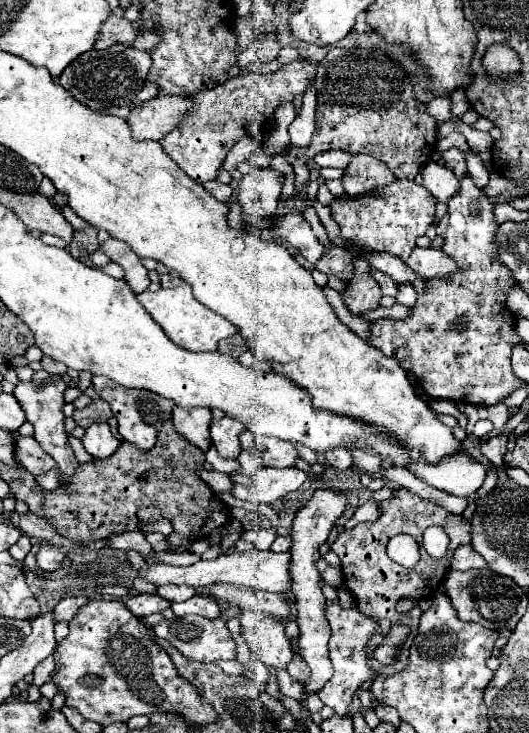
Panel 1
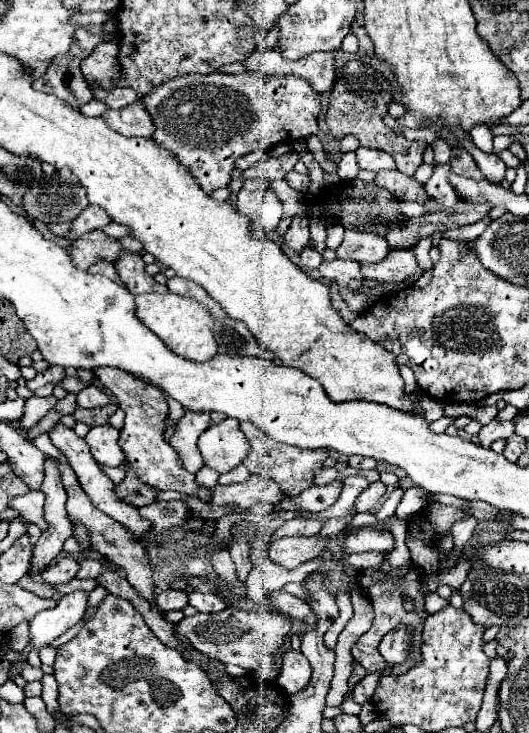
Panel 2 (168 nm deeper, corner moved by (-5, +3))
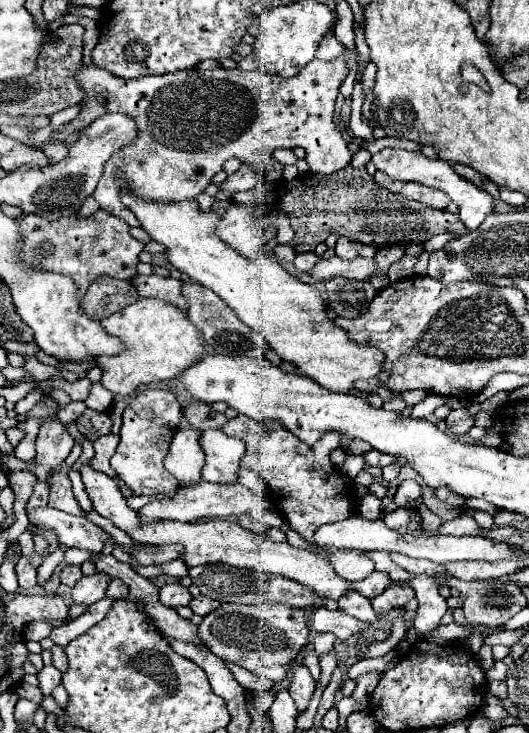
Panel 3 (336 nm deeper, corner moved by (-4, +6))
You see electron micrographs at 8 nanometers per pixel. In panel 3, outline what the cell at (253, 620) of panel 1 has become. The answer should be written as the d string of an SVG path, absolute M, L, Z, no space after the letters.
M296 665L292 671L292 685L290 685L290 695L296 701L298 713L304 713L308 709L308 703L312 699L312 693L316 689L316 681L312 679L310 671L306 665Z

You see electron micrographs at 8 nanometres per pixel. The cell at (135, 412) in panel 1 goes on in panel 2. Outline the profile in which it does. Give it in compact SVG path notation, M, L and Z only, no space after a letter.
M97 368L95 376L99 378L101 386L117 398L119 408L125 412L125 426L121 430L119 444L125 452L127 464L133 468L137 478L157 490L177 490L177 492L193 494L193 496L209 502L211 490L201 488L197 484L195 474L191 474L183 468L179 454L163 440L163 428L165 428L163 420L167 418L165 394L159 388L141 382L139 378L127 374L119 368Z

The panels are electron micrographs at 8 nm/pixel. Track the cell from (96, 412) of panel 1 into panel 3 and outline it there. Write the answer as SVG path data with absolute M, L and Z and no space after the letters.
M86 409L78 417L76 427L88 441L96 441L98 437L112 433L112 419L108 417L108 413L98 413L98 411Z

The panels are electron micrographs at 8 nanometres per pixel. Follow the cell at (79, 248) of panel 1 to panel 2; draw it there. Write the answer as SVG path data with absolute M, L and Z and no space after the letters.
M99 260L99 262L95 262L95 264L89 268L89 272L91 272L91 274L103 274L103 276L115 280L115 282L121 282L119 276L117 276L115 266L113 266L111 262L107 262L107 260Z

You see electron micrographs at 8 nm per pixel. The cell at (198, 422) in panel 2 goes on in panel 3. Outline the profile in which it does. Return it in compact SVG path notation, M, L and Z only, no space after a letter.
M194 429L176 431L170 451L164 459L164 467L180 483L194 485L200 481L200 471L204 467L204 451L198 443L198 433Z

